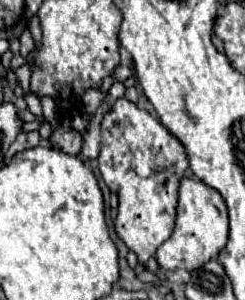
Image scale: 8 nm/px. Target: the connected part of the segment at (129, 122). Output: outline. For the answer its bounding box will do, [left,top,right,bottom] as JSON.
[99,98,189,264]

